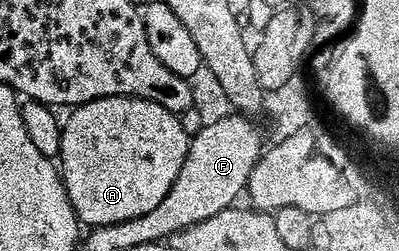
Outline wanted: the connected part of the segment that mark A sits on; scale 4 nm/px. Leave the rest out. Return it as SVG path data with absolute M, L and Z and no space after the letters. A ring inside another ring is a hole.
M112 96L72 109L73 116L63 124L59 171L77 218L90 229L131 222L151 214L165 198L183 170L191 141L182 121L173 113L150 100L135 100L132 96Z

